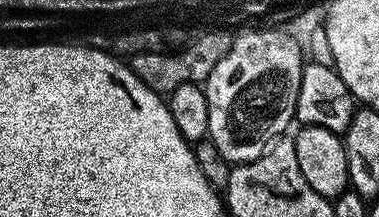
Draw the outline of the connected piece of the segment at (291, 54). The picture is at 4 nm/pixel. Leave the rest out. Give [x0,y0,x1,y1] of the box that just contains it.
[205,28,305,164]

